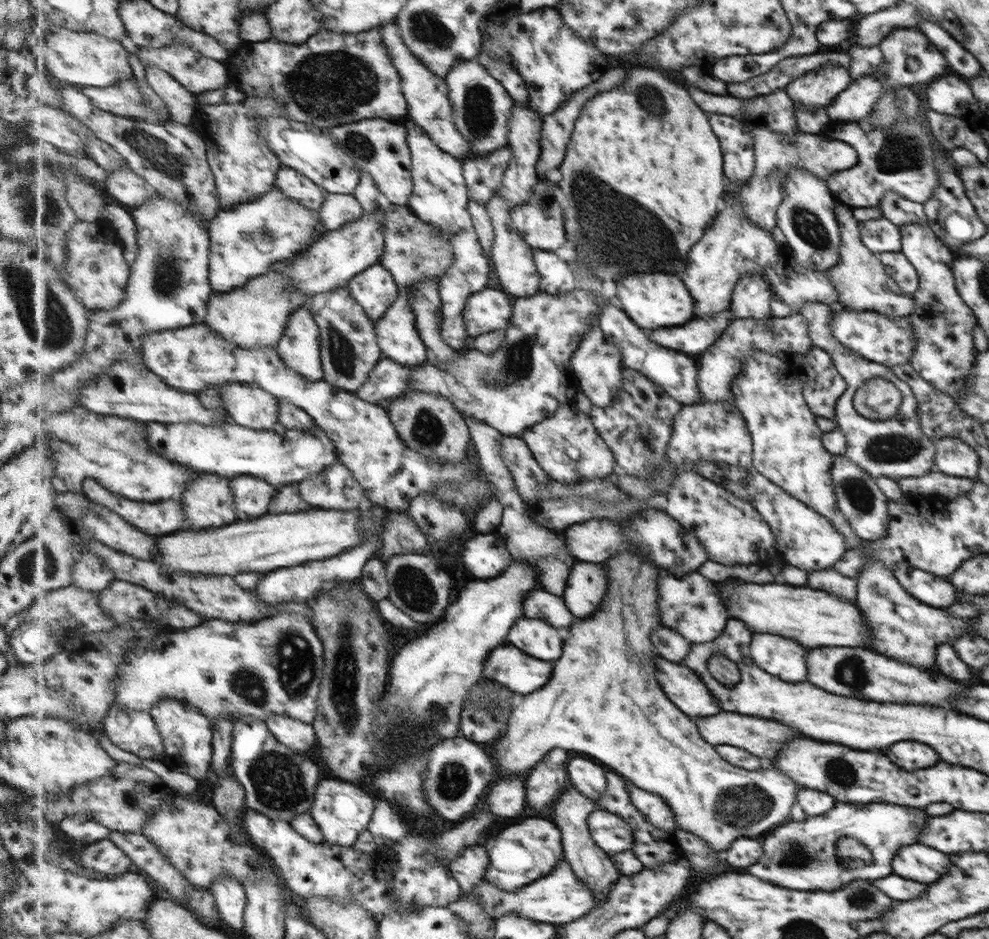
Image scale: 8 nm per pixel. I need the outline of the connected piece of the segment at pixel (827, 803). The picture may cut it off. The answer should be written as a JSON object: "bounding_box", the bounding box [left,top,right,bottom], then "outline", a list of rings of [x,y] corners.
{"bounding_box":[789,787,835,822],"outline":[[[803,787],[798,790],[797,800],[789,810],[789,820],[801,822],[807,817],[818,817],[820,814],[829,812],[833,805],[835,800],[830,794]]]}

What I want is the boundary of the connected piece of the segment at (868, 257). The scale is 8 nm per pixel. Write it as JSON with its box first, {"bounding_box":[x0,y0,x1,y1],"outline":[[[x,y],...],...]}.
{"bounding_box":[827,201,915,318],"outline":[[[837,201],[834,203],[834,215],[837,229],[839,229],[838,262],[837,265],[831,266],[827,272],[828,276],[830,276],[830,282],[835,286],[835,291],[839,292],[839,305],[841,305],[842,309],[847,311],[870,311],[882,314],[887,318],[897,318],[913,312],[915,308],[913,296],[903,292],[902,288],[897,285],[890,274],[887,274],[881,260],[869,252],[861,243],[857,226],[858,220],[854,218],[851,208]]]}

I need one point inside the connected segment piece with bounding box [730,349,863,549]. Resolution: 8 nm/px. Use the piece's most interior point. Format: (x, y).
(786, 443)

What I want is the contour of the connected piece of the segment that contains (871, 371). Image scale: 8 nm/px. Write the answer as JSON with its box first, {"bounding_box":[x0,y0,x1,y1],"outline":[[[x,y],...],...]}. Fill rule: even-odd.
{"bounding_box":[793,304,934,481],"outline":[[[807,304],[793,312],[799,313],[806,320],[808,339],[812,346],[824,350],[830,356],[835,371],[845,381],[846,389],[835,403],[833,418],[836,429],[845,437],[844,458],[862,467],[871,478],[876,480],[878,477],[886,477],[894,481],[899,478],[922,477],[925,473],[934,470],[934,443],[922,433],[917,415],[917,401],[909,384],[895,376],[889,367],[859,356],[836,340],[830,331],[833,311],[825,304]]]}

